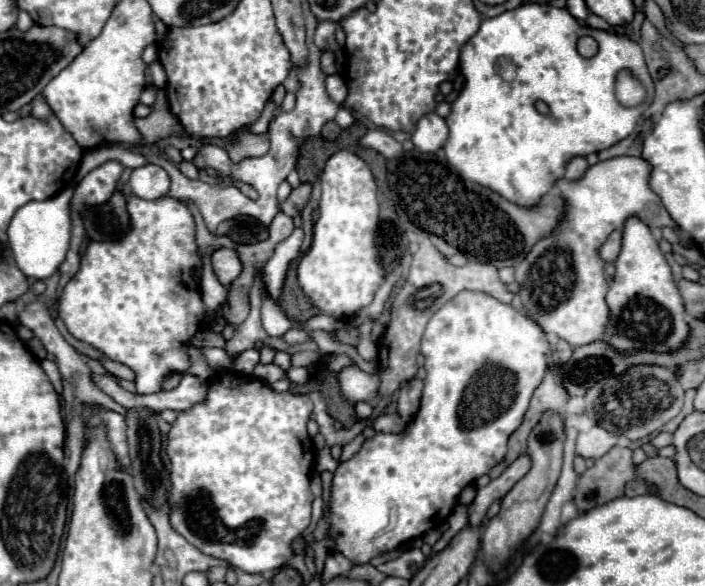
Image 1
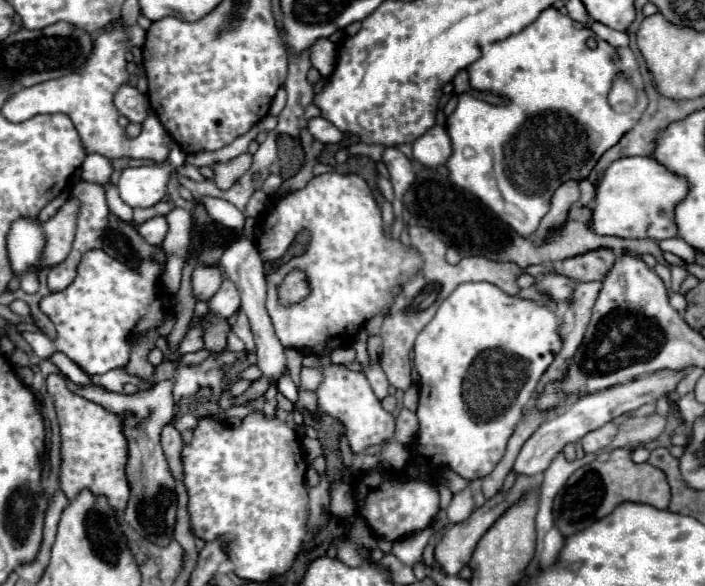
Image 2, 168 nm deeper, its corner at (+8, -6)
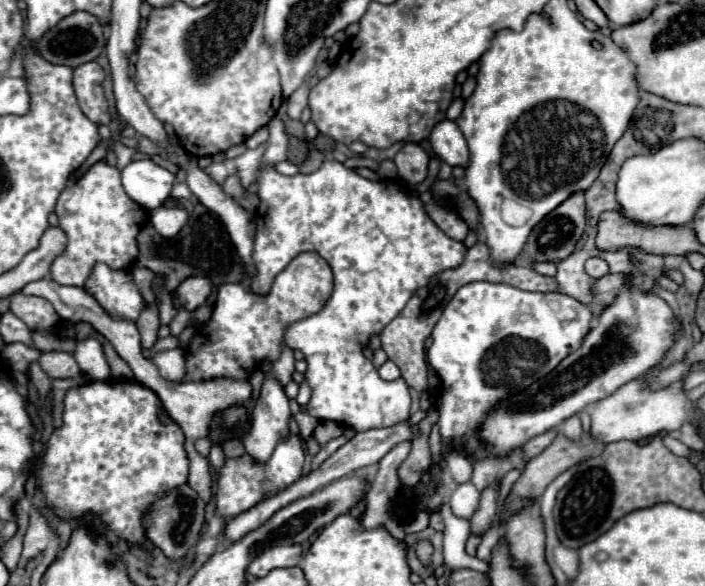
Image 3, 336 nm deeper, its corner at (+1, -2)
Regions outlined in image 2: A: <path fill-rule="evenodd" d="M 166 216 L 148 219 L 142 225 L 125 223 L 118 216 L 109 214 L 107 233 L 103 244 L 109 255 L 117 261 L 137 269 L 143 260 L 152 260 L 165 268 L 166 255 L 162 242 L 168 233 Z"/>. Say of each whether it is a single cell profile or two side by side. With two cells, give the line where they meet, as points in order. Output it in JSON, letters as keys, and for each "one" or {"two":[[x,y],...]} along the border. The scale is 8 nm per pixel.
{"A":{"two":[[135,226],[137,232],[147,242],[160,246]]}}

